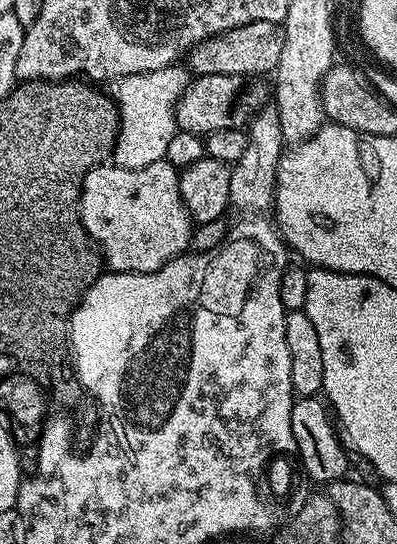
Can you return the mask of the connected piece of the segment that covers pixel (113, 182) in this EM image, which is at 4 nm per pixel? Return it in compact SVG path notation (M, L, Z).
M166 160L137 169L127 169L115 163L94 166L84 176L80 192L80 218L88 236L102 254L103 264L113 273L153 273L168 261L181 256L192 244L194 222L182 203L180 174Z

